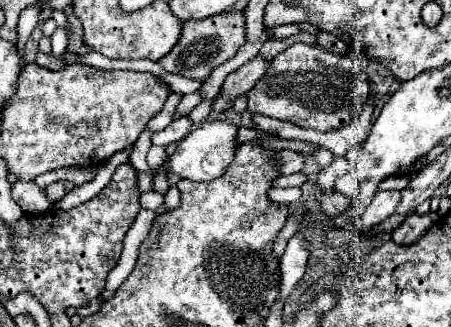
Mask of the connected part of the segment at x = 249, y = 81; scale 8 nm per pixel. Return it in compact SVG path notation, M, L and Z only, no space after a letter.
M254 56L242 68L238 68L232 74L228 74L226 80L224 80L224 86L220 90L220 96L214 102L214 110L222 112L222 110L230 108L232 102L240 94L246 94L260 80L260 76L264 76L268 66L270 66L270 62L264 62L260 56Z

